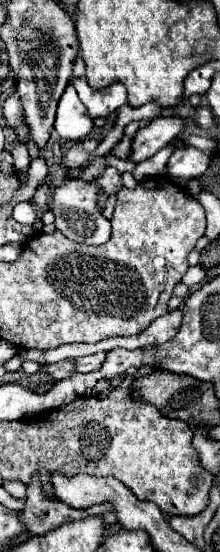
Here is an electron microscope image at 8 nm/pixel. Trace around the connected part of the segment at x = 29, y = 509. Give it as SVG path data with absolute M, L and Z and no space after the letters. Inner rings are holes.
M34 475L32 483L28 485L28 495L24 509L20 511L20 519L30 535L44 535L50 529L56 529L58 525L88 519L92 515L102 515L108 509L110 507L106 505L94 505L90 509L72 509L62 501L52 501L44 495L38 475Z

